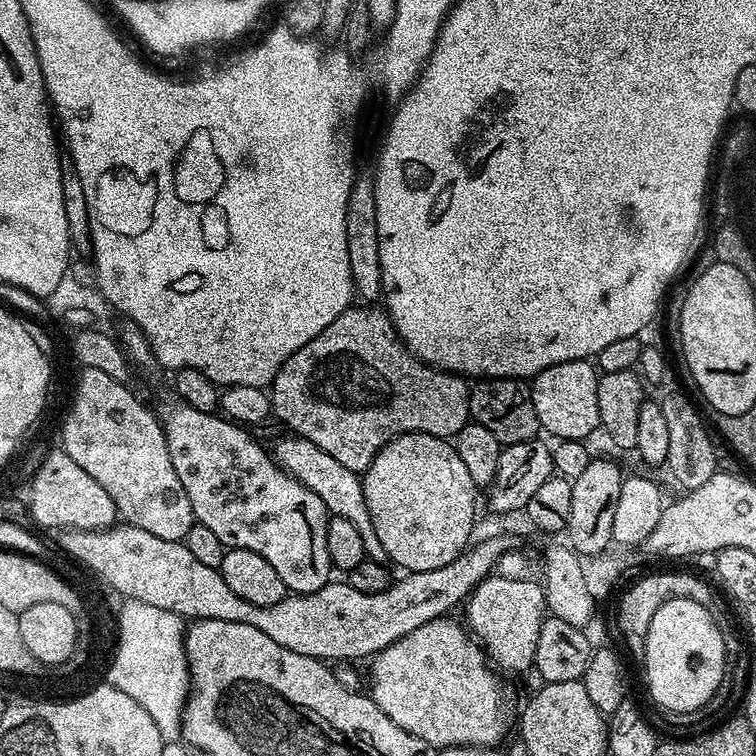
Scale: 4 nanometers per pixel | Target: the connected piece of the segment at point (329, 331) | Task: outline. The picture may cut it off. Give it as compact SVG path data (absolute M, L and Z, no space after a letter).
M350 306L342 314L338 314L338 318L334 318L334 322L330 322L330 326L326 326L326 330L322 330L322 334L318 334L318 338L314 338L310 342L306 342L306 346L302 346L302 350L298 350L294 354L290 354L290 358L286 358L284 365L278 370L278 374L273 378L270 385L270 395L272 397L272 410L275 419L280 419L282 423L288 427L289 433L301 436L302 439L308 439L315 446L320 447L331 457L342 462L343 466L356 473L363 474L367 468L371 466L372 460L378 454L384 444L390 443L396 436L410 434L411 432L421 432L422 434L439 436L443 438L455 438L459 432L464 429L465 424L469 423L468 415L468 394L470 384L465 377L454 373L446 372L443 368L433 368L432 365L419 360L410 349L405 346L398 333L396 327L392 324L392 319L387 311L380 306Z

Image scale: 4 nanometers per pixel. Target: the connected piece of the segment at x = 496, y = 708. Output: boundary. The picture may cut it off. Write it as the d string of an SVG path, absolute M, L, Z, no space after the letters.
M441 618L439 620L431 620L422 626L418 626L418 630L410 630L410 634L406 634L402 638L398 638L398 642L394 642L390 646L386 646L375 656L371 657L372 664L372 689L370 695L372 700L378 706L378 710L382 710L382 714L386 714L386 718L390 718L390 722L394 722L398 726L402 726L402 730L406 730L410 734L414 734L414 738L422 738L422 742L426 742L434 749L441 748L496 748L499 740L508 732L508 692L504 689L504 684L500 681L501 673L490 663L485 649L470 635L469 629L463 623L460 624L453 618Z

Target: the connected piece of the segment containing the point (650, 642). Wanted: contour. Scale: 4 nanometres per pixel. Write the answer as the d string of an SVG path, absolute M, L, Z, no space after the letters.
M686 598L668 600L658 614L654 614L654 622L650 622L650 630L646 634L646 642L642 645L644 652L644 676L648 679L648 692L652 700L665 712L682 712L698 710L705 699L713 695L722 684L722 665L726 655L720 649L719 623L698 602Z

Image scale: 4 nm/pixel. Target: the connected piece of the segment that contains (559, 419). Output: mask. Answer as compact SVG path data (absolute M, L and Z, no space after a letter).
M591 359L571 360L558 362L537 376L531 377L530 387L534 398L534 414L538 414L538 422L545 433L549 432L556 440L582 440L587 441L592 431L600 428L600 415L598 414L598 382L600 376L598 369Z

